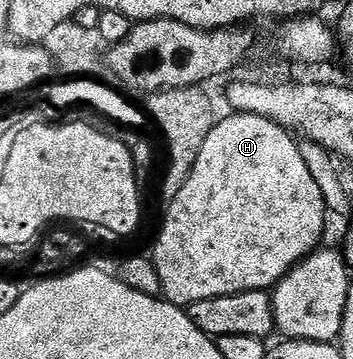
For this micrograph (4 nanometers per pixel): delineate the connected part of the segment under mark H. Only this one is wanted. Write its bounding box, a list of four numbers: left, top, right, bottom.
[150,113,326,340]

